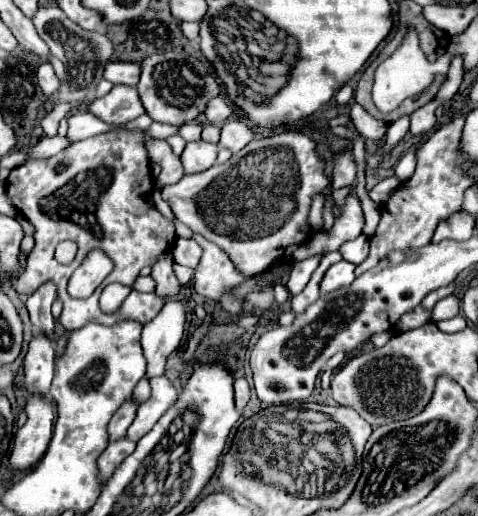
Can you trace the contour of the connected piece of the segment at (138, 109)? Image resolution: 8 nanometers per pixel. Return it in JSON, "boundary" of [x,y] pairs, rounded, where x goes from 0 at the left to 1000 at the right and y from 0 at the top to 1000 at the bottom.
{"boundary":[[[243,163],[218,190],[192,194],[184,202],[184,217],[230,244],[259,248],[268,236],[297,225],[305,213],[293,198],[285,171]]]}

